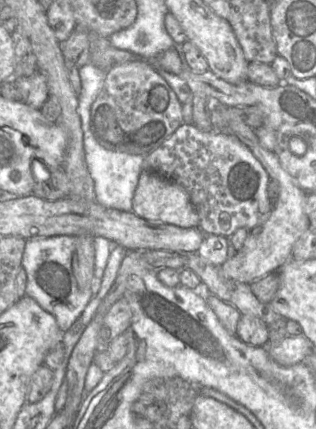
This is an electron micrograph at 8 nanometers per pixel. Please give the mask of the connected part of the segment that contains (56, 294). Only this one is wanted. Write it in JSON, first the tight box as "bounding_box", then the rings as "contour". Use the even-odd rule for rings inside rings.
{"bounding_box":[22,236,113,333],"contour":[[[53,236],[48,238],[30,238],[22,258],[22,267],[26,271],[26,296],[35,299],[47,312],[51,313],[64,333],[81,316],[82,312],[97,295],[102,278],[110,258],[113,243],[102,236],[93,237],[95,247],[94,275],[91,289],[81,290],[72,271],[72,257],[77,244],[77,236]]]}

